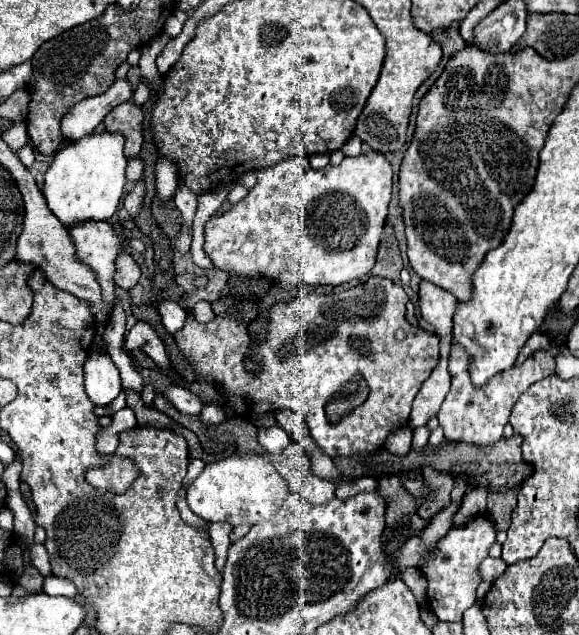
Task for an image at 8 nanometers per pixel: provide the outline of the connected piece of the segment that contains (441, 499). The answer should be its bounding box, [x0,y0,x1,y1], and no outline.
[420,466,454,518]

